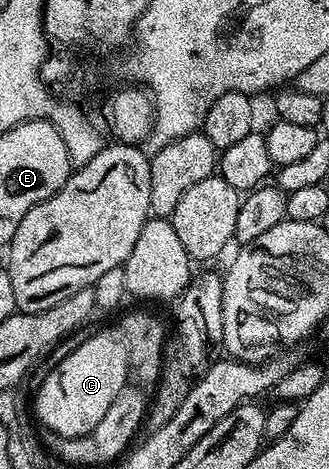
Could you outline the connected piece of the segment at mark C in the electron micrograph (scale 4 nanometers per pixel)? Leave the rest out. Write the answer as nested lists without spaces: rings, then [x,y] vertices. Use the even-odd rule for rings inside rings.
[[[115,333],[111,334],[96,334],[93,338],[85,340],[81,346],[76,346],[44,379],[40,382],[40,387],[36,390],[36,418],[45,427],[43,428],[49,434],[57,434],[60,438],[77,438],[78,436],[86,436],[94,428],[98,428],[98,420],[102,420],[102,416],[106,416],[106,411],[109,410],[110,404],[114,401],[114,396],[118,395],[118,392],[122,391],[122,386],[127,383],[128,374],[128,347]]]

